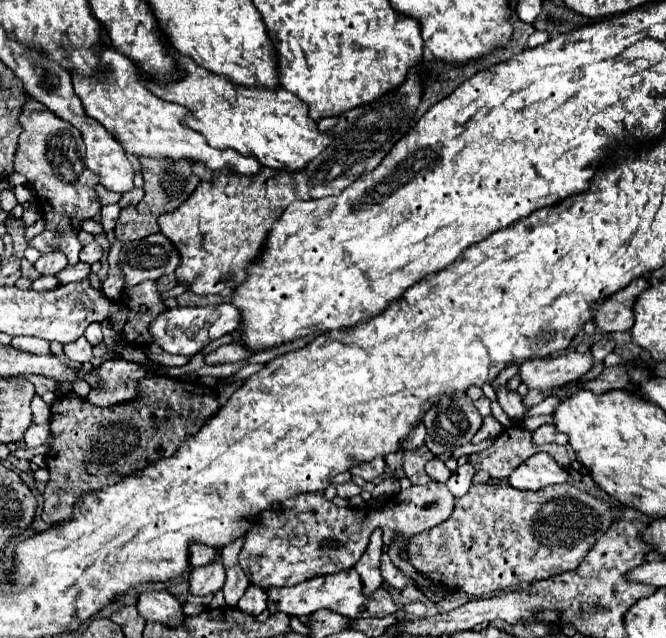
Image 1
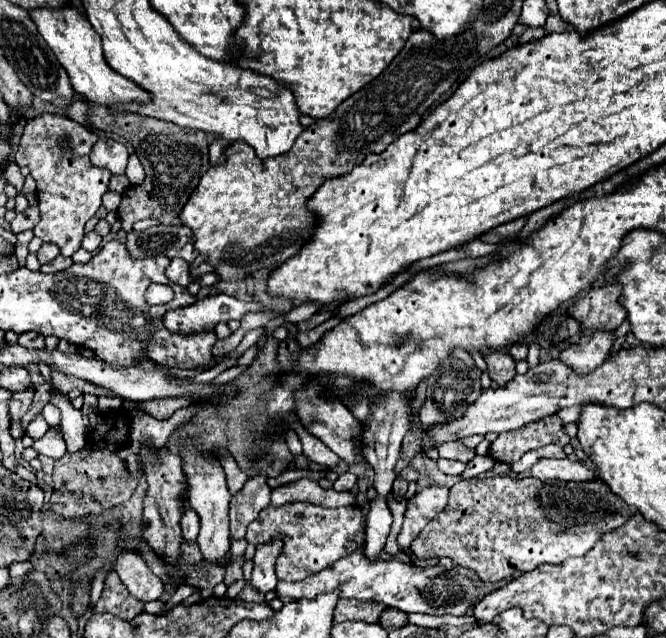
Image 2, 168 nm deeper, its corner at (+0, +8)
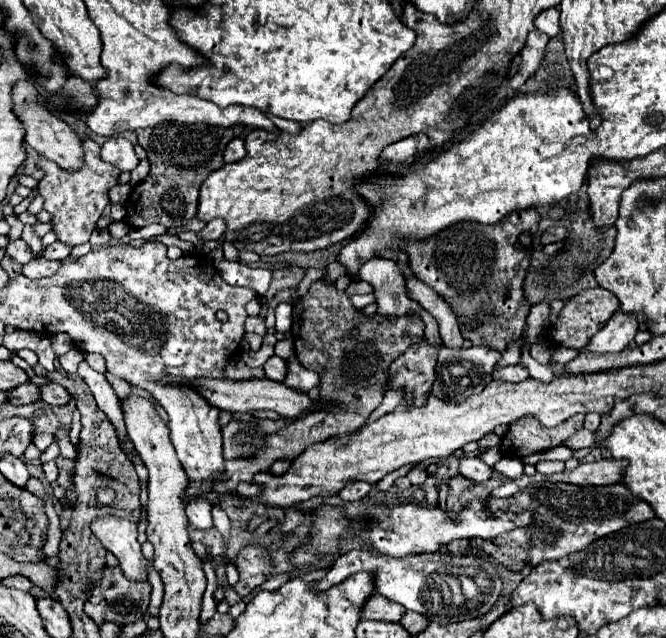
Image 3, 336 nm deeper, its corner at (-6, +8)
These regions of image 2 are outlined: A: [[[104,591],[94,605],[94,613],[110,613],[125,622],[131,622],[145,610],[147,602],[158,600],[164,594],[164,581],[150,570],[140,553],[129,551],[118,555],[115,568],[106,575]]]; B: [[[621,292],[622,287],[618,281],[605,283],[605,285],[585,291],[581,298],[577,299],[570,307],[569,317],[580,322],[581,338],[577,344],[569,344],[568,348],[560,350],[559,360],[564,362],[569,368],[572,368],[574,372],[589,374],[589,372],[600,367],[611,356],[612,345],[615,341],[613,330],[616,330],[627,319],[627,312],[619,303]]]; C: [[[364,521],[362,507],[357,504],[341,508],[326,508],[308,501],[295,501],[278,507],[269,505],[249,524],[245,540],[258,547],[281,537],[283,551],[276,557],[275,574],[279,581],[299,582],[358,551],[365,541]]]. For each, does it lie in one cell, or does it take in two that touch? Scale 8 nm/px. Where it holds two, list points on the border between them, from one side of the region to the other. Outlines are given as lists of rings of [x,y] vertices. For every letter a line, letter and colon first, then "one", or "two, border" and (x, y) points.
A: two, border (114, 569), (127, 591), (144, 605)
B: two, border (612, 333), (608, 330), (598, 330), (581, 335)
C: one

